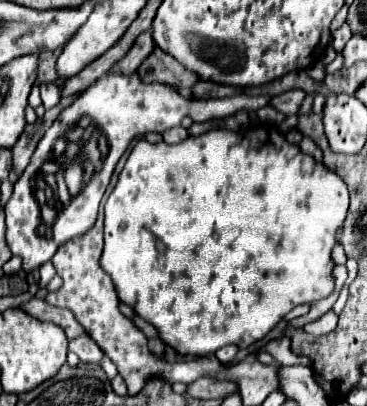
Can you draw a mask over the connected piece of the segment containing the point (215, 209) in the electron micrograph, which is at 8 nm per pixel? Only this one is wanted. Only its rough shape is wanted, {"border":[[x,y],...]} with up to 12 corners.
{"border":[[214,129],[138,141],[100,265],[178,355],[332,293],[346,183]]}

